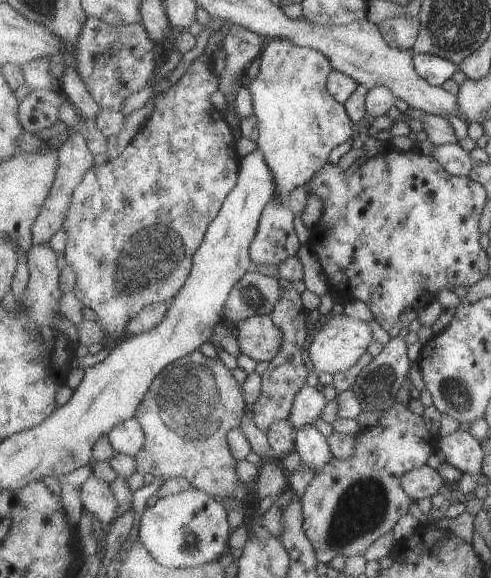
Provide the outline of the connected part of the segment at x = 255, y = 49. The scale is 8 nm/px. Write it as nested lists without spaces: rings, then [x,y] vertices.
[[[232,25],[223,39],[226,65],[220,75],[219,90],[234,103],[240,89],[240,73],[250,61],[259,57],[264,50],[260,34],[242,26]]]

